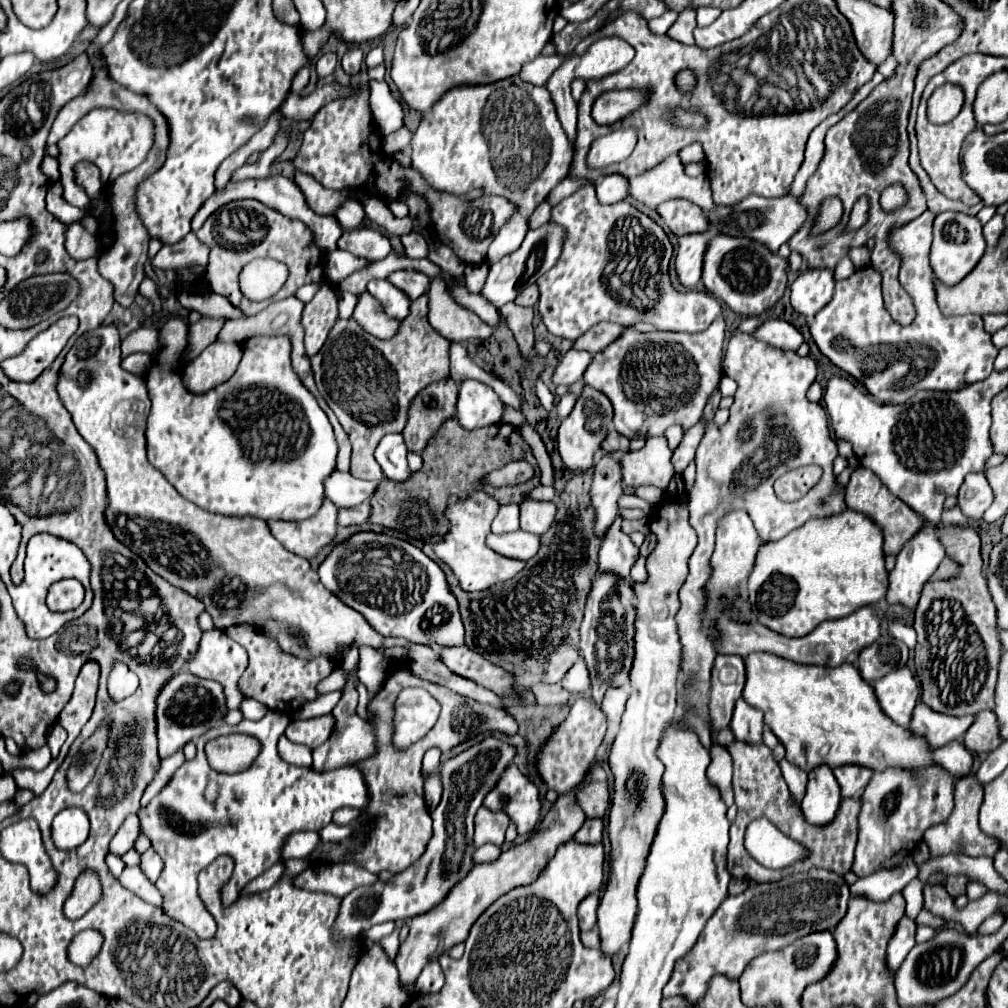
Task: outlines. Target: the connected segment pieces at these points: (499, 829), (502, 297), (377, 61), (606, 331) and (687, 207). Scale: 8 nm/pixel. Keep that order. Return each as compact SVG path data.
M480 808L476 814L476 832L474 832L474 846L482 844L504 844L504 832L508 828L508 816L504 812L492 812L488 808Z
M546 222L544 226L540 226L536 230L528 230L522 246L516 252L504 256L498 264L490 266L490 272L488 272L488 278L482 286L482 290L480 290L480 296L486 298L496 308L514 300L520 290L534 284L544 272L548 272L556 264L560 250L562 250L562 238L564 238L564 230L550 222Z
M378 46L378 48L374 48L372 51L370 51L365 57L365 62L368 67L384 65L385 59L383 48Z
M598 322L584 336L574 340L574 348L596 354L598 350L604 350L614 338L618 338L620 330L624 330L624 326L610 324L610 322Z
M668 200L668 202L662 202L656 208L656 212L664 218L668 228L676 236L696 234L696 232L704 232L708 228L708 220L706 220L702 208L692 204L690 200Z

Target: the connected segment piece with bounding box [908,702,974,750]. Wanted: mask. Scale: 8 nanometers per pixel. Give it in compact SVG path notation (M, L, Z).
M918 702L912 714L912 722L908 724L908 730L924 738L930 750L936 750L952 740L960 740L966 734L966 730L972 726L972 722L974 722L974 716L960 716L960 718L946 716Z

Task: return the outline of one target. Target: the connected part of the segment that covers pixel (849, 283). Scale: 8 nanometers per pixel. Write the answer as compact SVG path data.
M926 210L924 214L910 220L908 224L902 224L888 232L888 244L900 256L900 264L902 264L900 284L914 300L916 318L912 320L912 324L900 326L898 322L890 318L890 314L886 312L882 304L880 272L876 272L872 266L866 266L854 272L850 278L836 282L834 298L814 316L810 324L810 334L814 342L818 344L820 352L826 358L830 358L832 364L842 368L850 376L854 376L858 382L862 382L872 396L882 400L882 404L906 402L914 392L920 392L920 390L962 390L964 386L984 380L992 372L992 364L998 354L998 348L992 344L990 334L984 330L984 322L980 316L974 316L974 314L944 316L938 308L934 272L930 270L930 264L928 264L928 252L932 242L932 220L934 220L934 214Z

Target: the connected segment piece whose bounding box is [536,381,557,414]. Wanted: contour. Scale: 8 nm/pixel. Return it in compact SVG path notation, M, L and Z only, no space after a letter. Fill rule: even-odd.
M537 381L536 396L538 397L540 404L549 412L549 414L554 413L557 404L556 396L547 386L544 386L543 382Z

